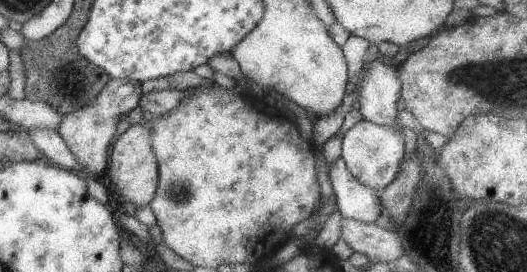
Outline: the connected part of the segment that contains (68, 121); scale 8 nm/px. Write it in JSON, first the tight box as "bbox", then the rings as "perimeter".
{"bbox":[55,78,140,178],"perimeter":[[[113,78],[105,83],[89,104],[62,116],[55,130],[76,160],[81,163],[84,176],[97,178],[103,169],[107,170],[107,151],[109,151],[109,143],[117,136],[117,122],[121,116],[137,107],[140,94],[140,84],[137,82]]]}

